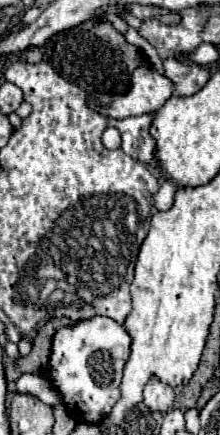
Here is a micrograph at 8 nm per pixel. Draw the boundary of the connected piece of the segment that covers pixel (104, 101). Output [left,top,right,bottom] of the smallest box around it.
[90,65,174,117]

